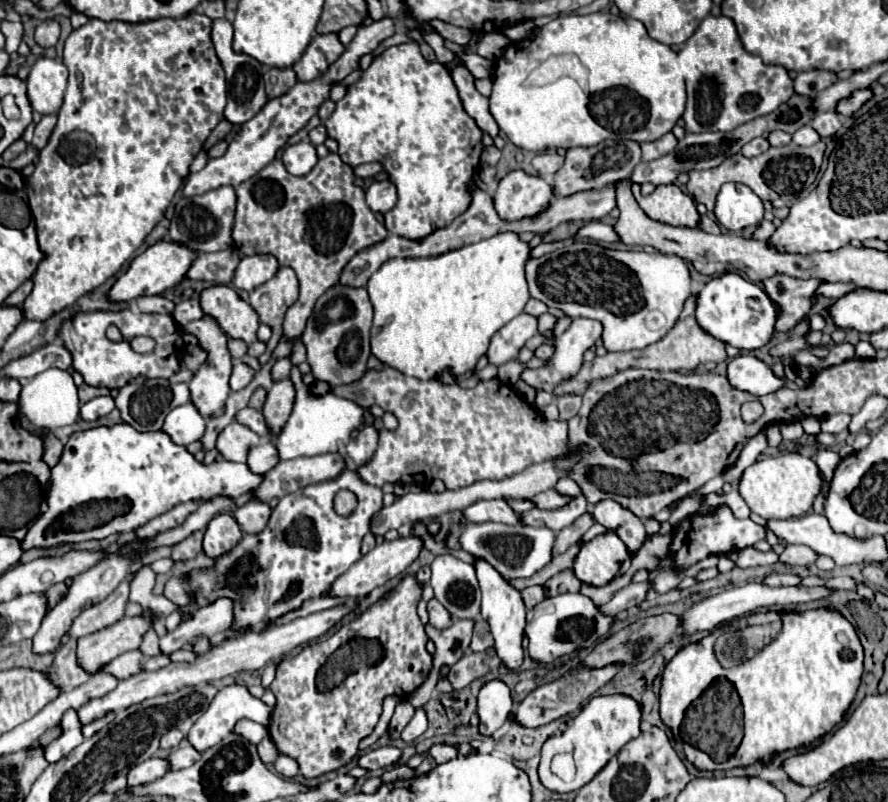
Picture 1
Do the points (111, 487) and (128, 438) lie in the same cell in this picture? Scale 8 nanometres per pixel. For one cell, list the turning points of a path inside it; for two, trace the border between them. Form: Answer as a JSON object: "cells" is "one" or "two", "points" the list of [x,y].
{"cells":"one","points":[[125,464],[122,446]]}

